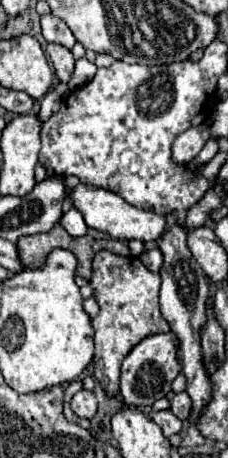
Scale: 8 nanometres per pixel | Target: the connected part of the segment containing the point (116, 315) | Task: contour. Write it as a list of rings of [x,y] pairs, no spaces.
[[[100,250],[94,256],[90,284],[94,288],[94,298],[100,306],[98,316],[92,320],[94,344],[96,344],[94,376],[100,380],[102,388],[108,394],[116,396],[120,364],[126,358],[126,354],[146,336],[170,330],[158,306],[160,274],[150,272],[136,256],[120,256],[108,250]]]

